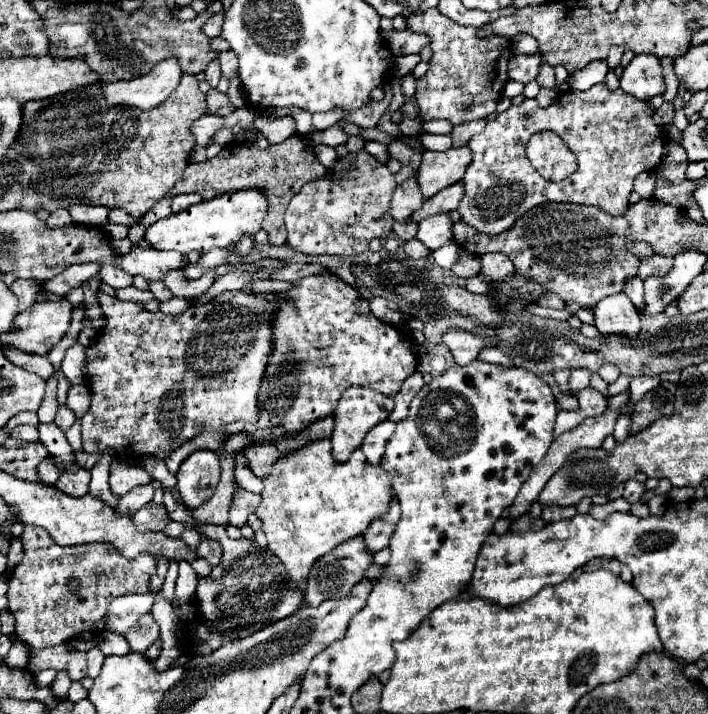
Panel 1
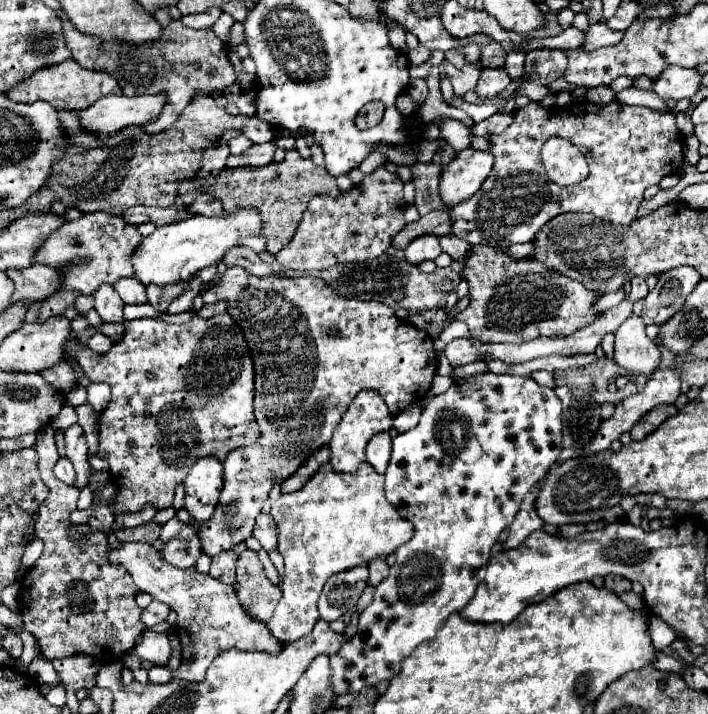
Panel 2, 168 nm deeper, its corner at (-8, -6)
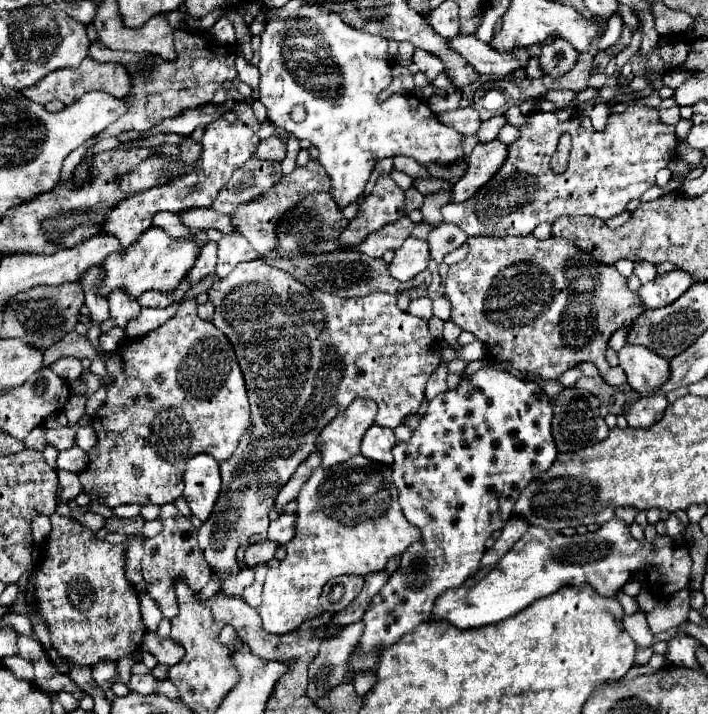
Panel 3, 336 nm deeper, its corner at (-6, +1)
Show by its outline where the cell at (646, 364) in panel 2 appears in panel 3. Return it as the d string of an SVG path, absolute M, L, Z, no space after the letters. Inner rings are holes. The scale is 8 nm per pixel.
M625 344L619 350L619 366L625 370L629 386L633 386L639 394L649 392L649 388L657 388L657 384L665 380L665 372L669 372L667 358L645 346L633 344Z

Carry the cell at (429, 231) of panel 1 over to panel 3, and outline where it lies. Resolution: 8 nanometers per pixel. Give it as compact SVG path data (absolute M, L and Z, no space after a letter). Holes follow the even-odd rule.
M409 236L401 248L397 248L393 262L389 264L389 270L393 278L407 282L415 274L423 272L429 262L429 244L427 240L419 240Z

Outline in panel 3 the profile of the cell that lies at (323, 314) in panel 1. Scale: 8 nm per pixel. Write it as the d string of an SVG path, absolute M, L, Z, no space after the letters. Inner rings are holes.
M257 258L257 260L251 260L251 262L241 262L235 266L235 270L227 276L227 278L221 278L213 284L213 288L207 292L209 294L209 300L213 302L215 306L215 314L213 314L213 324L225 332L225 336L231 340L233 344L233 350L235 350L235 356L239 360L239 366L241 366L241 372L243 372L243 378L245 378L245 384L247 384L247 394L249 394L249 404L251 404L251 428L247 430L247 434L241 438L237 450L233 452L231 458L219 462L221 466L221 492L219 492L219 498L215 502L215 508L211 512L211 516L203 522L203 526L199 528L199 550L203 552L205 560L209 562L209 566L213 570L217 570L221 576L225 572L229 572L229 568L233 568L233 564L237 564L237 558L235 558L235 552L241 544L245 544L245 540L251 536L251 534L261 534L261 532L267 532L267 526L269 526L269 508L273 506L275 502L275 496L277 492L283 488L283 484L291 478L291 474L297 470L297 466L311 454L315 452L315 442L317 442L317 436L321 434L321 430L337 416L341 414L343 410L347 410L347 406L357 398L357 396L363 396L363 398L371 398L375 400L379 406L381 406L381 414L377 414L375 418L375 424L383 424L387 428L395 428L403 422L405 416L409 414L415 414L423 396L425 396L425 384L427 384L427 378L429 374L435 370L435 366L439 364L439 358L441 358L441 344L429 336L427 332L427 320L423 318L415 318L403 310L397 308L397 296L393 294L387 294L387 292L373 292L373 296L361 296L361 298L339 298L339 296L333 296L333 294L327 294L327 292L321 292L321 290L309 290L307 286L303 286L301 282L297 282L291 274L279 270L279 268L273 268L269 266L263 258ZM277 434L291 434L299 440L299 444L277 444Z

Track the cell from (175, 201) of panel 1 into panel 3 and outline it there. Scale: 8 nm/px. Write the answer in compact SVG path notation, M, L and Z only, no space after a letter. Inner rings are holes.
M247 160L245 166L237 168L233 172L231 180L225 184L225 188L217 194L211 208L229 214L241 200L253 200L253 196L261 196L269 184L275 184L281 178L281 164L273 160Z

